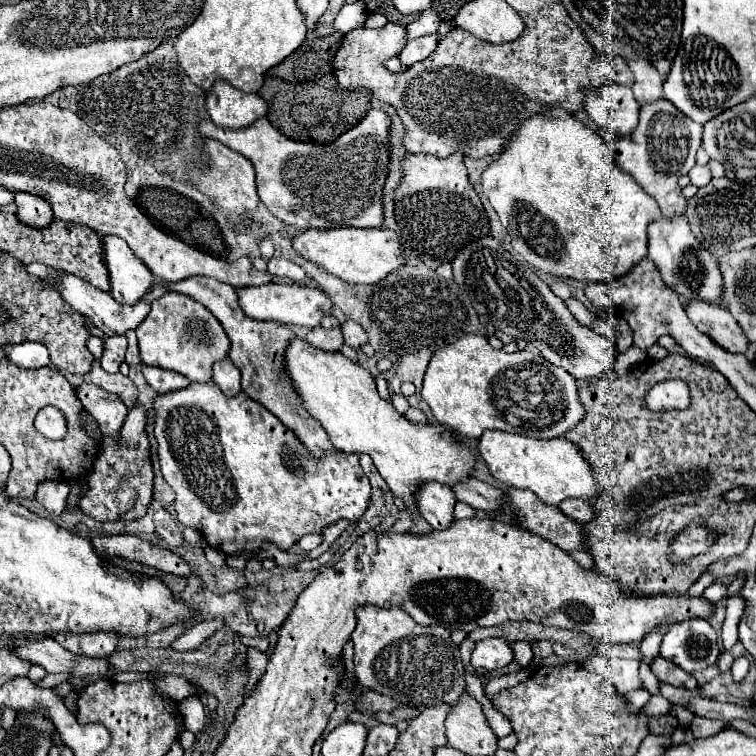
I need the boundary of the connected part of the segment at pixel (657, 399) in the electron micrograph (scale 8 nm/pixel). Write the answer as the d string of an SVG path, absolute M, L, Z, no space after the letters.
M666 379L662 383L656 383L644 395L642 405L648 407L650 411L670 411L670 409L684 411L690 407L688 385L682 379Z

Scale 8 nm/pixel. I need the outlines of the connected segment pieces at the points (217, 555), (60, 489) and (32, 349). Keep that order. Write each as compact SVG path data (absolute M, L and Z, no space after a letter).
M206 546L204 551L206 559L214 568L220 568L225 564L224 554L212 549L210 546Z
M42 481L36 491L38 503L50 515L60 515L66 511L68 495L70 495L70 485L64 481Z
M24 341L18 345L4 345L4 355L12 363L16 363L22 369L32 369L32 367L46 367L50 365L50 355L42 343L32 343Z

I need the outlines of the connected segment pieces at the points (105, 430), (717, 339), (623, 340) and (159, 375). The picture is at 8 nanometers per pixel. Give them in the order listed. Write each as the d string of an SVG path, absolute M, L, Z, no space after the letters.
M88 383L74 387L74 391L76 397L82 401L82 405L86 407L86 411L96 419L102 437L118 439L122 423L128 413L122 399L118 395L104 391L98 385L88 385Z
M694 301L686 307L686 313L690 321L722 349L730 353L746 353L746 333L728 311L722 311L720 307L714 307L710 303Z
M620 319L620 337L616 337L616 345L620 351L624 351L632 345L632 329L626 323L626 319Z
M142 365L142 373L144 373L148 385L152 385L160 395L170 393L170 391L178 391L178 389L184 389L184 387L190 385L190 381L176 371Z

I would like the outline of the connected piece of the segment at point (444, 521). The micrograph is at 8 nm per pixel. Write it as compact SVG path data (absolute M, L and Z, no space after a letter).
M424 483L416 495L418 507L422 517L434 527L434 529L446 529L450 527L456 517L454 517L454 505L456 497L454 491L442 483Z

